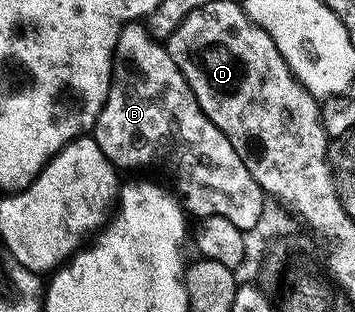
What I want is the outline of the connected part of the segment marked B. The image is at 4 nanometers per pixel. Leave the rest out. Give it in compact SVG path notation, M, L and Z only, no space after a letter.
M127 23L122 26L114 48L114 70L110 76L108 99L96 119L92 136L100 151L104 151L106 158L119 170L138 169L141 165L166 161L174 180L173 188L191 218L220 215L220 219L228 219L244 231L256 226L264 198L260 183L252 179L252 171L244 167L244 159L240 159L236 147L228 143L228 135L224 135L224 131L204 115L182 72L176 63L172 63L172 55L168 55L165 44L151 37L145 24Z

